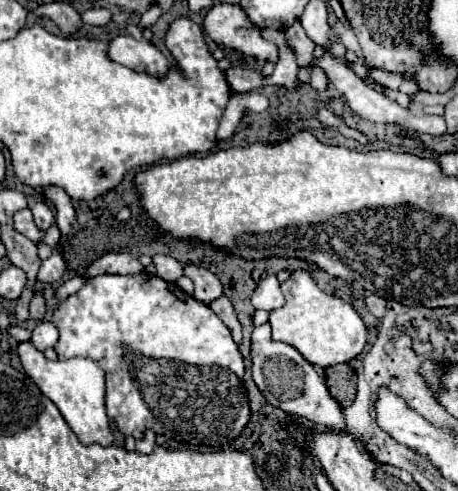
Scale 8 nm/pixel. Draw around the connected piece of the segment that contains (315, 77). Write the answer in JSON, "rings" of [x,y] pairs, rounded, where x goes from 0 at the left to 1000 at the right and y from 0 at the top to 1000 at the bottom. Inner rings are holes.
{"rings":[[[670,132],[675,141],[679,141],[679,177],[683,181],[697,181],[697,185],[705,185],[705,181],[714,181],[714,157],[710,157],[710,149],[701,145],[701,141],[692,141],[692,132]]]}

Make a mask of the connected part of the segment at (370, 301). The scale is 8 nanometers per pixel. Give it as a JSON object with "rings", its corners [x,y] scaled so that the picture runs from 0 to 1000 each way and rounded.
{"rings":[[[806,601],[806,605],[797,609],[797,617],[801,617],[806,633],[810,633],[819,646],[836,646],[841,633],[845,633],[841,609],[832,609],[832,605],[823,605],[823,601]]]}

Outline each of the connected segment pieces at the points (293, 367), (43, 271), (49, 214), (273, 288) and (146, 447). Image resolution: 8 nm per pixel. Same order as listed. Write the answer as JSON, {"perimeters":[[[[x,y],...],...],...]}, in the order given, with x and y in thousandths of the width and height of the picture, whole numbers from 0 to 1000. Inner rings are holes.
{"perimeters":[[[[587,658],[552,670],[548,735],[552,735],[552,747],[548,747],[552,776],[587,825],[596,825],[631,845],[666,849],[666,853],[697,862],[714,874],[727,874],[736,882],[758,878],[758,862],[749,853],[745,829],[736,825],[736,817],[727,817],[727,809],[718,809],[710,772],[692,764],[683,743],[644,707],[635,707],[631,699],[596,695]],[[662,764],[666,764],[666,780],[662,780]]],[[[116,515],[107,527],[98,527],[85,544],[85,556],[81,556],[81,568],[94,572],[94,576],[120,576],[138,564],[142,556],[142,532],[133,523],[133,515]]],[[[98,409],[76,413],[76,418],[68,422],[68,434],[72,434],[76,458],[81,458],[90,470],[103,470],[103,466],[116,458],[116,450],[120,450],[116,430],[111,430],[111,422],[107,422]]],[[[583,560],[579,568],[570,568],[570,576],[548,601],[548,617],[557,629],[579,629],[579,633],[596,633],[622,621],[622,605],[614,597],[609,572],[600,560]]],[[[321,878],[317,882],[317,890],[308,894],[308,898],[299,898],[299,923],[334,923],[334,914],[338,914],[338,886],[334,886],[334,878]]]]}

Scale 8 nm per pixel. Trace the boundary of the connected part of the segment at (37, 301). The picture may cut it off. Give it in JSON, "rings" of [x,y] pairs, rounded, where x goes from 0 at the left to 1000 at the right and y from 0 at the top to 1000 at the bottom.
{"rings":[[[81,597],[68,609],[68,650],[85,654],[85,650],[94,650],[94,642],[98,642],[98,609],[90,597]]]}

